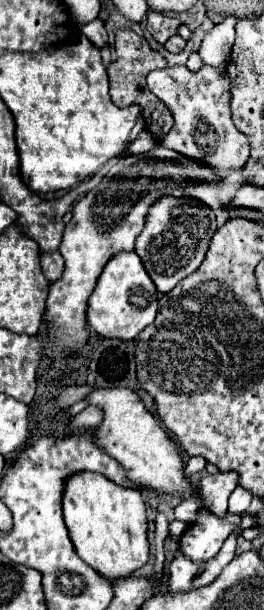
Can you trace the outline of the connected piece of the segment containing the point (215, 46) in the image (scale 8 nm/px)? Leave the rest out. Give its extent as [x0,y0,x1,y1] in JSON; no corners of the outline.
[198,16,236,68]

